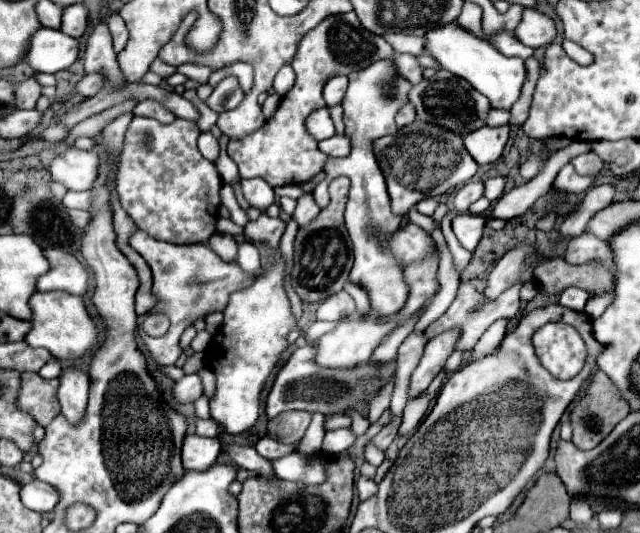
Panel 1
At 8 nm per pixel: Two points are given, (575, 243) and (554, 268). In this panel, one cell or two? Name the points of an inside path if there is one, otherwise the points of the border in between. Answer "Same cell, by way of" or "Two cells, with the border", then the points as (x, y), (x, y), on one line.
Two cells, with the border (563, 258), (566, 262), (575, 265), (582, 265), (585, 263), (598, 261), (603, 267), (607, 268), (613, 274), (614, 283), (612, 284), (610, 291)

